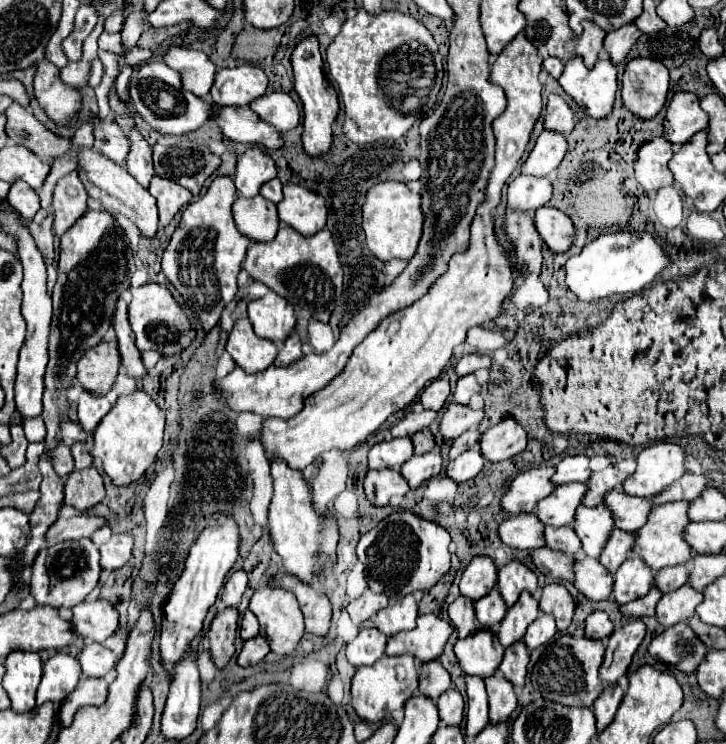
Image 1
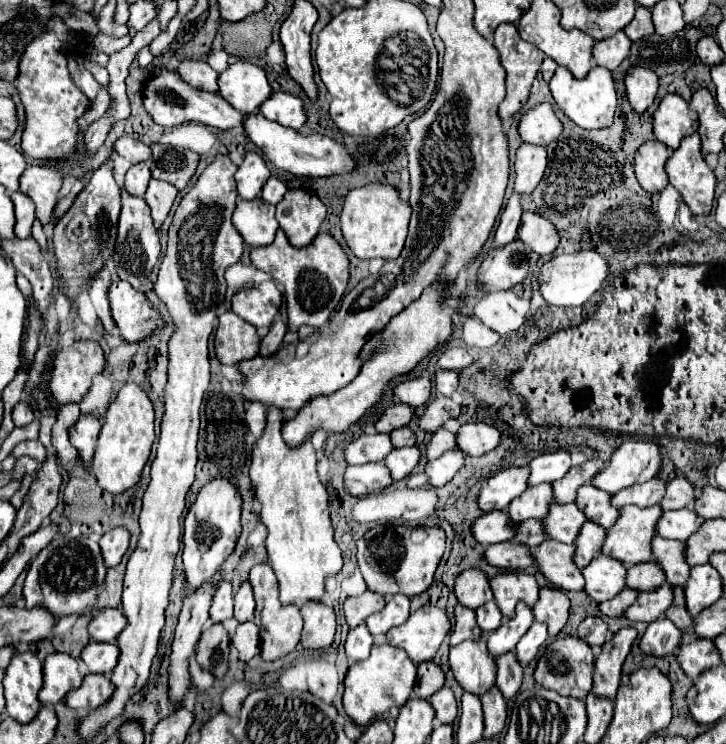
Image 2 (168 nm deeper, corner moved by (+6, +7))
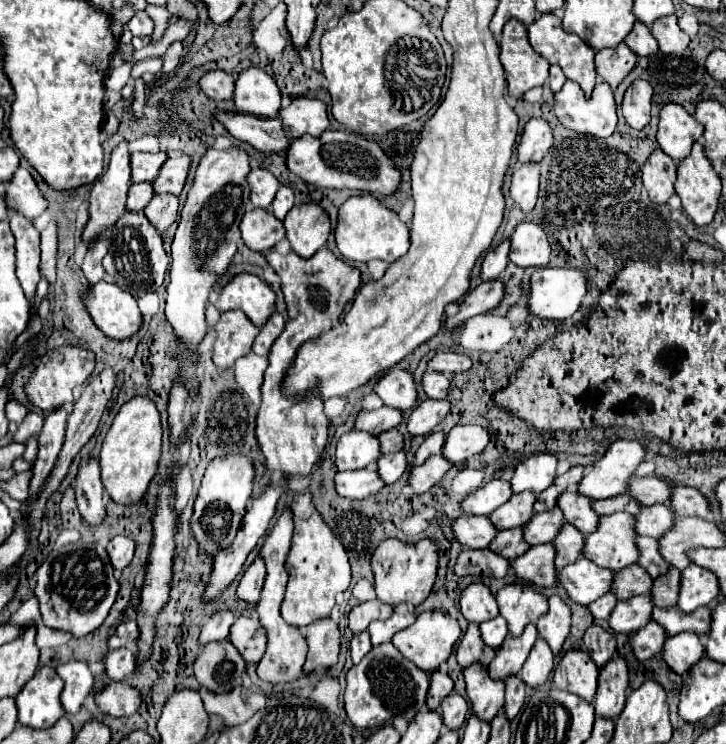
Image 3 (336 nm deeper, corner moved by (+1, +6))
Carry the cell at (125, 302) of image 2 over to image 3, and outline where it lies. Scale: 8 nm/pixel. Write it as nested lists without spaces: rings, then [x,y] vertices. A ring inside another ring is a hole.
[[[97,283],[87,291],[85,303],[95,325],[111,339],[129,339],[143,325],[143,315],[137,307],[137,299],[131,293],[119,289],[115,283]]]

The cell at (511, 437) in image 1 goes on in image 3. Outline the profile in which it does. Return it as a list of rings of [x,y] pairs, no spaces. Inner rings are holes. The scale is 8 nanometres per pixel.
[[[455,425],[445,441],[443,455],[451,463],[463,463],[481,453],[489,443],[489,431],[479,425]]]

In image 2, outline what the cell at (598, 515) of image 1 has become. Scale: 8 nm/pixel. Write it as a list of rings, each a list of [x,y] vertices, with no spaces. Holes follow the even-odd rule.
[[[552,504],[548,516],[542,520],[542,526],[548,538],[572,544],[584,522],[586,516],[578,510],[576,504]]]

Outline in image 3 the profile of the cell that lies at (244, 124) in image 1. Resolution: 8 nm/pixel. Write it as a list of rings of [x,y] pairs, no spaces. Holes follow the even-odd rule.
[[[325,131],[321,137],[297,137],[289,143],[289,147],[285,147],[283,157],[287,169],[313,187],[359,189],[373,195],[389,195],[399,187],[401,181],[401,173],[375,141],[347,131]]]

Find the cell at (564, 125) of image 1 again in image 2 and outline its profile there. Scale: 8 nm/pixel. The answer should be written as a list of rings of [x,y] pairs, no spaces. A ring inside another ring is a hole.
[[[540,104],[522,114],[518,132],[522,142],[548,146],[552,140],[556,140],[556,136],[560,136],[562,122],[558,120],[550,104]]]

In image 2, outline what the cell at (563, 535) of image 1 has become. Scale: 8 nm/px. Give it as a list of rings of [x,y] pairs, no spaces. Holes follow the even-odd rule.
[[[524,520],[518,524],[518,530],[516,530],[516,536],[514,536],[514,542],[518,544],[524,544],[528,548],[534,548],[536,544],[540,544],[544,540],[544,530],[540,526],[540,520]]]

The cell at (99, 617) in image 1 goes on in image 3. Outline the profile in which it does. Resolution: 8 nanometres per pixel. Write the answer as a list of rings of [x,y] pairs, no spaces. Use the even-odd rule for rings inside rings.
[[[127,619],[125,623],[119,623],[113,633],[109,635],[109,647],[111,649],[119,649],[125,645],[131,645],[137,639],[137,623],[135,619]]]

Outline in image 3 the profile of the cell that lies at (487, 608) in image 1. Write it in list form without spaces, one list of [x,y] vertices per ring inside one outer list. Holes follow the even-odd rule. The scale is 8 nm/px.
[[[499,615],[499,617],[493,617],[489,621],[483,621],[479,625],[479,629],[481,629],[481,637],[487,645],[499,647],[507,635],[507,621]]]

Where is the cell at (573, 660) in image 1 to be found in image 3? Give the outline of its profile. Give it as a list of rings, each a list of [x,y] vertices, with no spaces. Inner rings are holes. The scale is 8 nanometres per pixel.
[[[569,649],[555,667],[551,681],[553,687],[575,693],[585,701],[591,701],[597,689],[597,673],[599,667],[593,663],[587,651]]]

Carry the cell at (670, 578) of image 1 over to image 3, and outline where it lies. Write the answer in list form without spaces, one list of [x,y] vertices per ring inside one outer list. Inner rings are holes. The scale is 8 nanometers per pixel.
[[[629,565],[629,569],[621,569],[621,573],[615,573],[613,579],[613,593],[617,599],[629,599],[633,595],[651,593],[653,577],[641,567],[641,565]]]

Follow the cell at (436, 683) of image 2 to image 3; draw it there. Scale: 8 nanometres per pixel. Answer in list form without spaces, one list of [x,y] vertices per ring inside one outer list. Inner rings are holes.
[[[435,671],[431,673],[431,685],[427,693],[427,707],[429,709],[439,709],[439,703],[453,691],[453,681],[445,671]]]

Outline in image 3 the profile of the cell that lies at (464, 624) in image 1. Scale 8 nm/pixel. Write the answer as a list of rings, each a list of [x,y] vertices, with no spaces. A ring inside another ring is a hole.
[[[475,623],[467,625],[465,635],[461,637],[457,645],[457,661],[461,667],[467,667],[475,661],[481,661],[483,665],[489,665],[489,661],[495,657],[495,649],[485,645],[479,635],[479,627]]]

